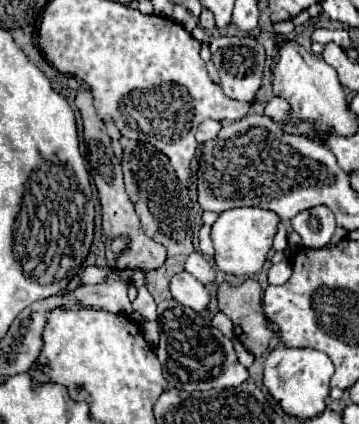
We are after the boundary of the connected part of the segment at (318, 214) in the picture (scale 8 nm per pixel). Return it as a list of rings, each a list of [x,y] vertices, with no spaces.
[[[313,207],[309,211],[301,211],[291,219],[293,229],[301,235],[303,247],[321,249],[329,243],[335,231],[335,217],[327,207]]]

